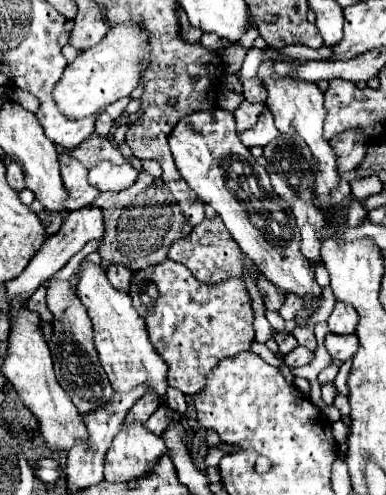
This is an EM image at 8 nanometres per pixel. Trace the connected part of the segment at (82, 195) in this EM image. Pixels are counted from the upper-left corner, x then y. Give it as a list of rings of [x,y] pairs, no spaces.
[[[60,154],[60,174],[68,192],[68,200],[64,204],[68,212],[80,210],[98,198],[98,188],[88,184],[88,170],[70,154]]]

